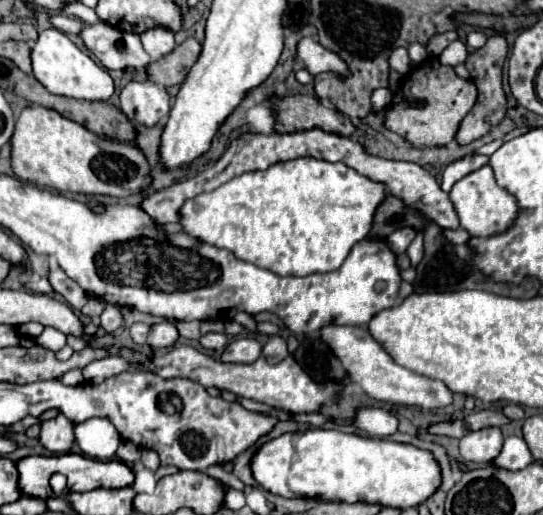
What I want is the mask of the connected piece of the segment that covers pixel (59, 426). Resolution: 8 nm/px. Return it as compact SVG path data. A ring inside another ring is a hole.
M57 414L51 420L45 420L41 424L39 442L53 454L65 454L71 450L75 436L73 436L73 424L63 416Z

